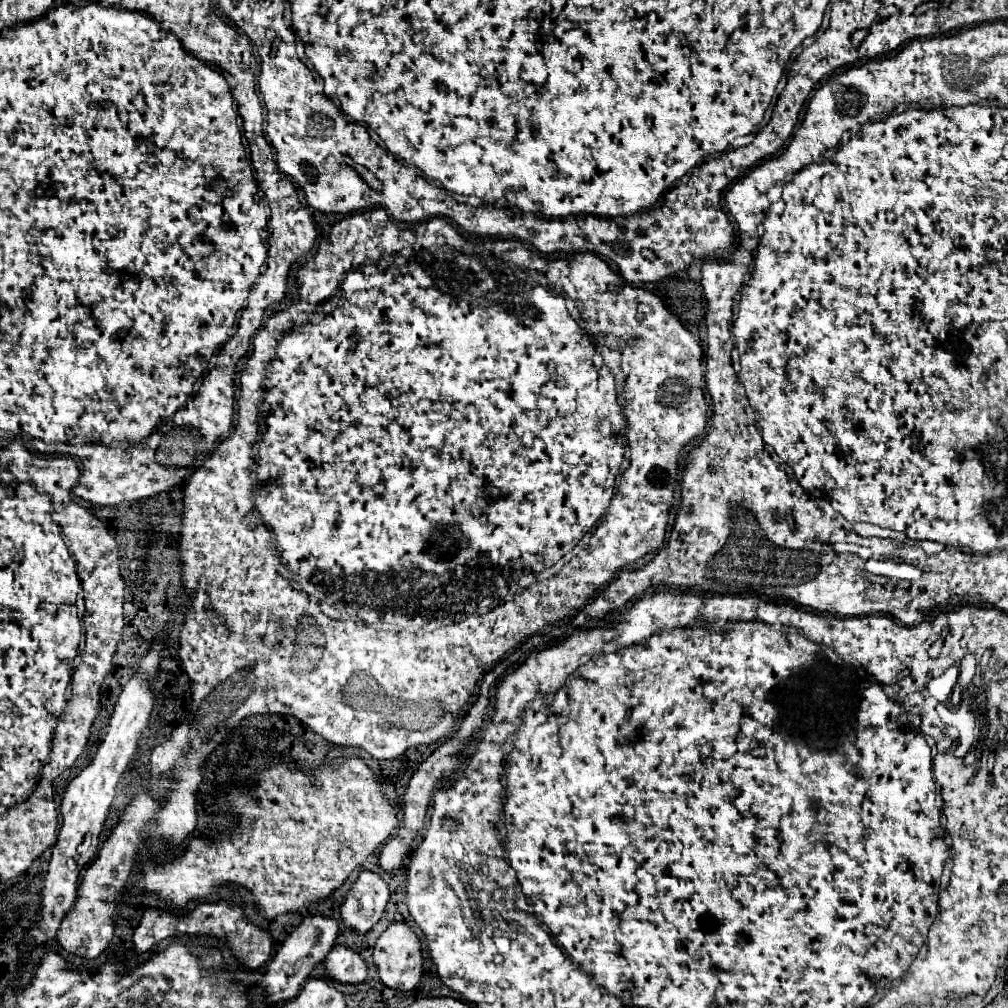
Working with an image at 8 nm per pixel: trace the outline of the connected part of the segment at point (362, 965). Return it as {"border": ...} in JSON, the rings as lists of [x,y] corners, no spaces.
{"border":[[[334,946],[326,956],[326,972],[338,982],[358,984],[368,978],[368,964],[362,954],[350,946]]]}

